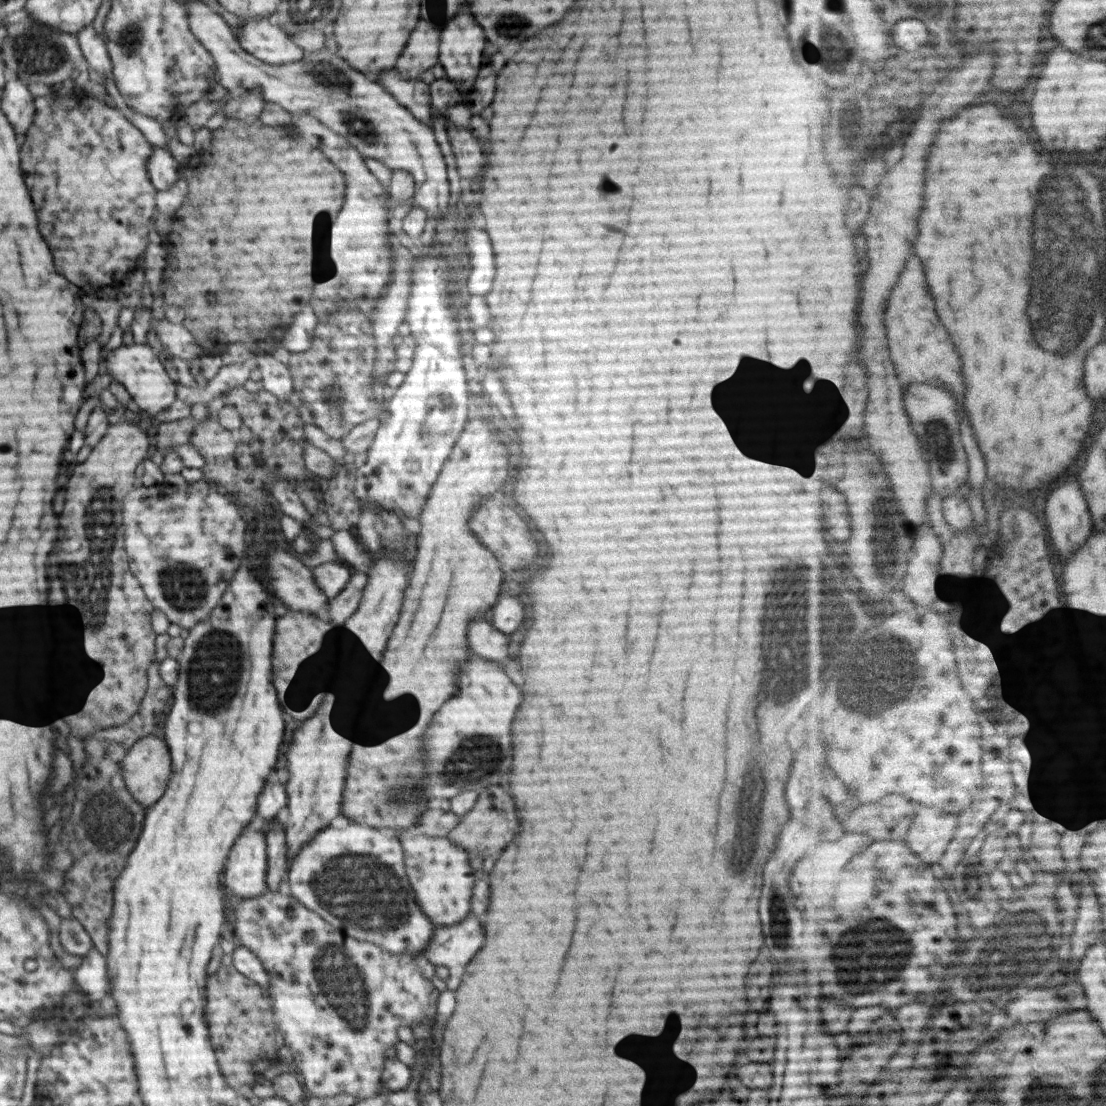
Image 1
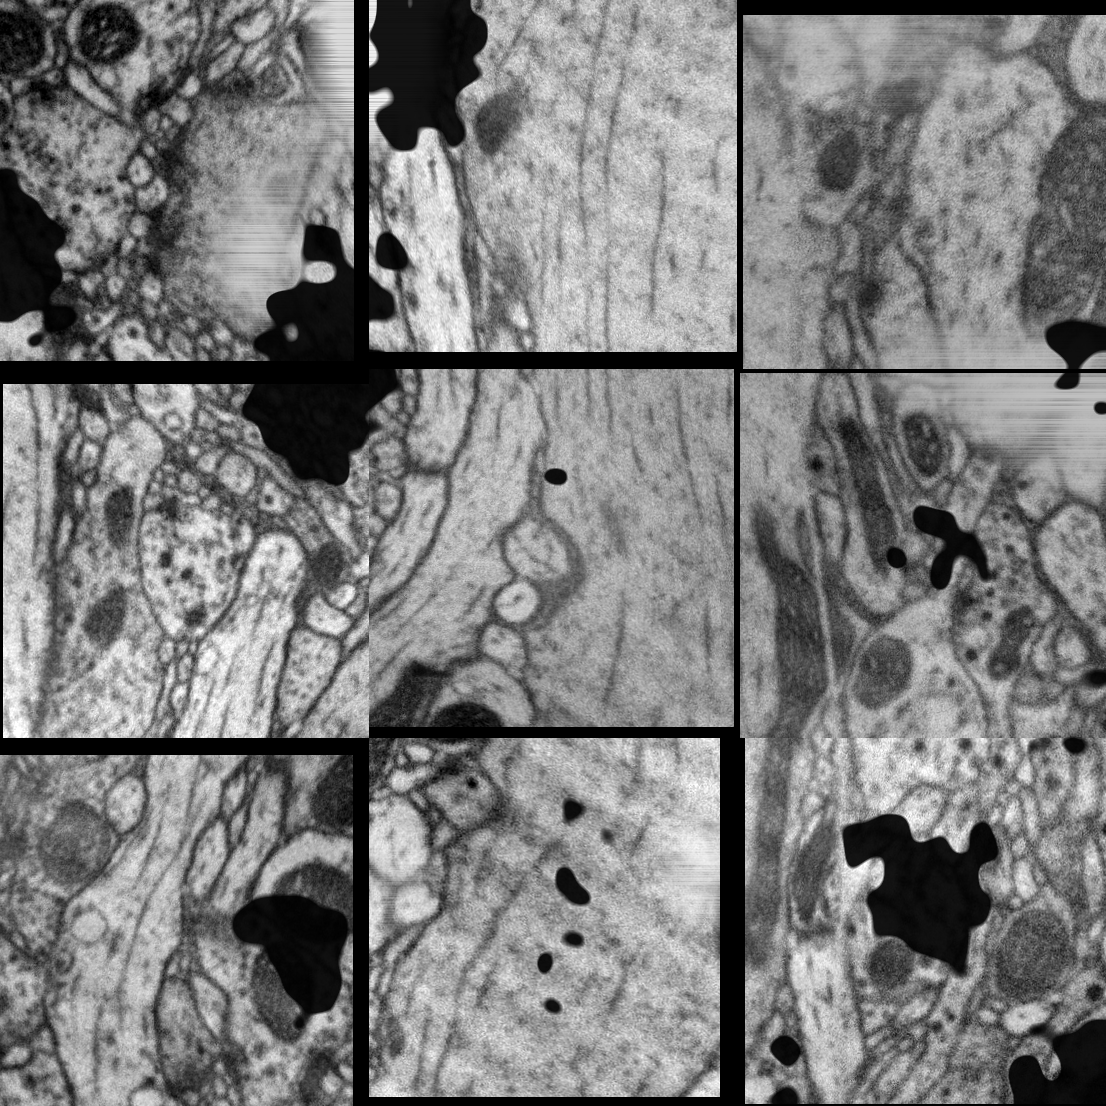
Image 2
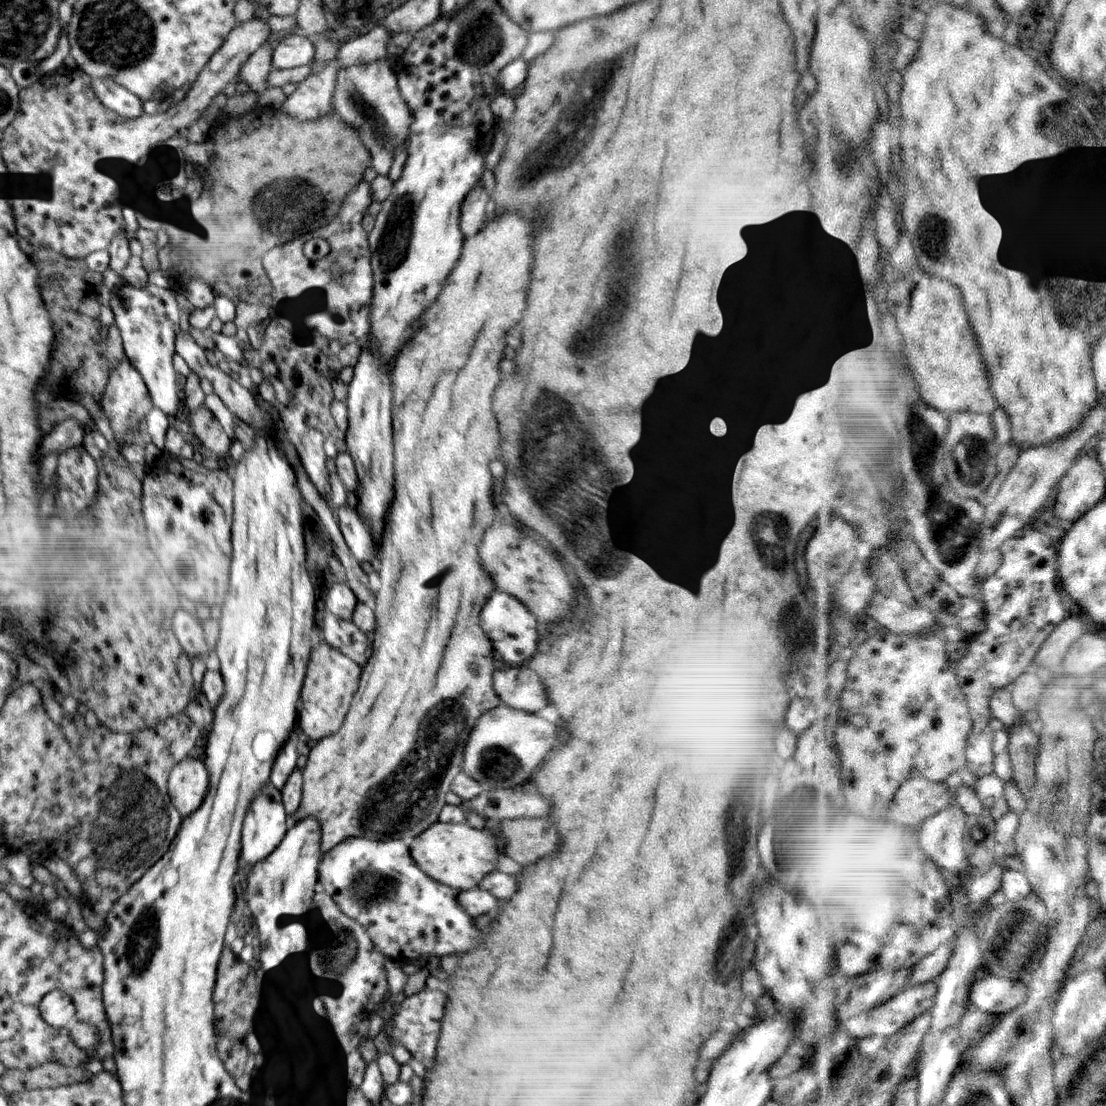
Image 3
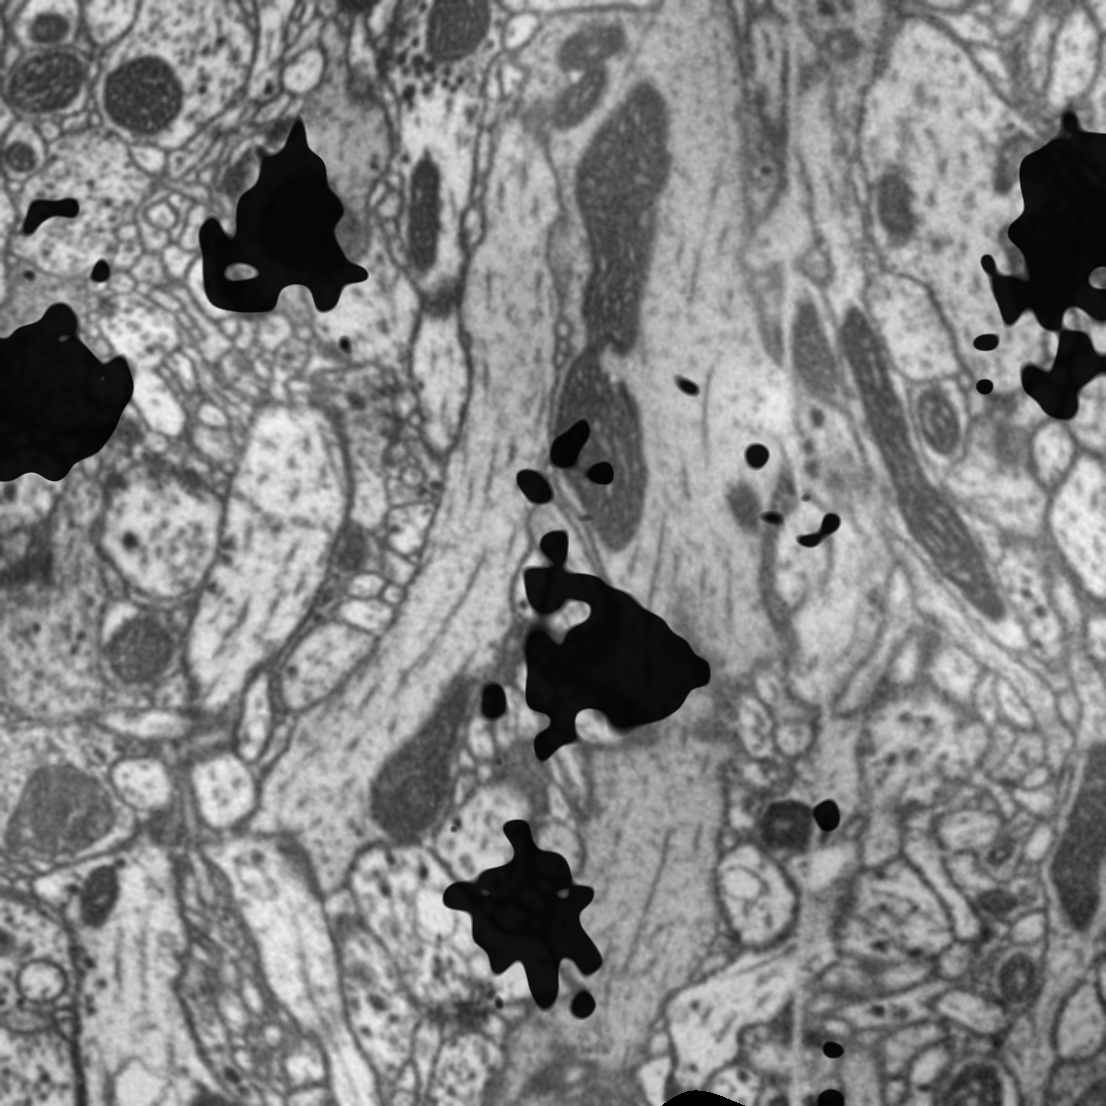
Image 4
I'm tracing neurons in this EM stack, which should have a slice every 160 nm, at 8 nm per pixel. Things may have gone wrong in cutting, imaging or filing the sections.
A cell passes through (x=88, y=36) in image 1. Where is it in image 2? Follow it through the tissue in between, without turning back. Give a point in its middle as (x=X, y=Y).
(x=76, y=76)

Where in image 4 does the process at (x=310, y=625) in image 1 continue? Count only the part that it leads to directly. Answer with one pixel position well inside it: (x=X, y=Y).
(x=330, y=652)

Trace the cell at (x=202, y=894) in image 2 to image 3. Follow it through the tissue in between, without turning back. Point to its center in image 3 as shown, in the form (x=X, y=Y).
(x=263, y=831)

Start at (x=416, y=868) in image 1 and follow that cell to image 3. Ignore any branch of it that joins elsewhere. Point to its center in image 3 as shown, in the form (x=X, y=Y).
(x=454, y=855)

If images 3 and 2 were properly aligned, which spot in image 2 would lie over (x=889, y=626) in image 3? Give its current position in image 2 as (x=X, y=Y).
(x=888, y=620)

